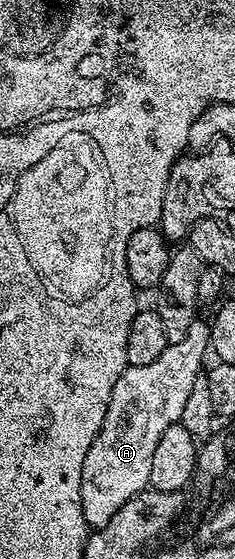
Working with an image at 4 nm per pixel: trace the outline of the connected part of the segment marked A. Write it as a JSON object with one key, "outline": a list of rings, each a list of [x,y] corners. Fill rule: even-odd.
{"outline":[[[197,317],[193,325],[189,325],[189,333],[185,333],[181,341],[168,343],[157,361],[150,365],[127,366],[121,377],[117,377],[105,421],[93,445],[89,445],[89,453],[85,453],[85,465],[81,465],[81,507],[88,528],[109,525],[113,513],[117,513],[125,501],[148,490],[157,441],[161,441],[161,433],[165,433],[169,425],[179,422],[185,400],[193,390],[193,381],[197,381],[204,370],[203,354],[208,354],[210,346],[208,320]]]}

